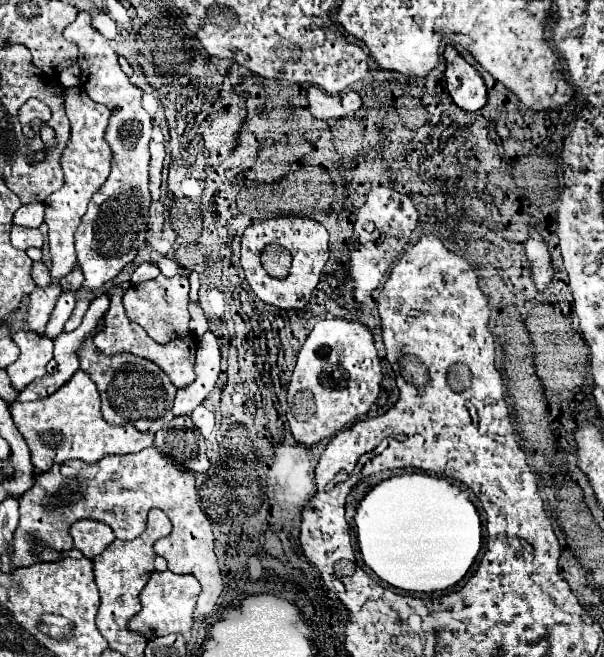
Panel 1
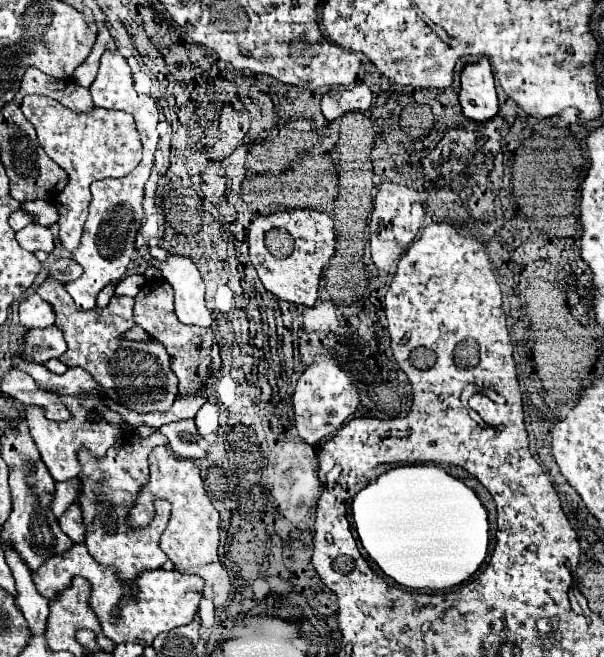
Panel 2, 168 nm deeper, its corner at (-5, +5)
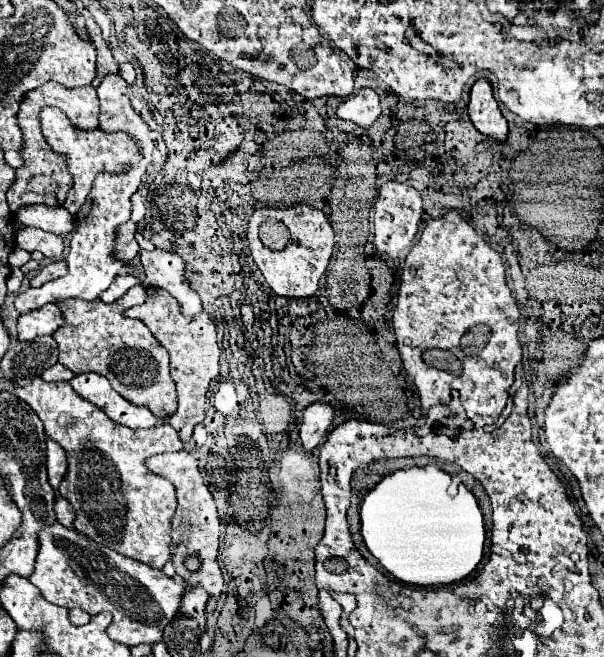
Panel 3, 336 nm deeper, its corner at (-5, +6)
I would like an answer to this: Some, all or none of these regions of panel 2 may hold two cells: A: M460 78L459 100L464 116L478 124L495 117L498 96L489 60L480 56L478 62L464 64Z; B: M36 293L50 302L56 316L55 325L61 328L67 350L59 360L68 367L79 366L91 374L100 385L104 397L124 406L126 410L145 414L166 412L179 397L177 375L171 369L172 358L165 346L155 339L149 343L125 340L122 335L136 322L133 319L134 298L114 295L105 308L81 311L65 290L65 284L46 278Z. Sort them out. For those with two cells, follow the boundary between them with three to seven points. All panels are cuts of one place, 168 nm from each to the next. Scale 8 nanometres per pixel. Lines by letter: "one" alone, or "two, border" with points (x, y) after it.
A: one
B: one

